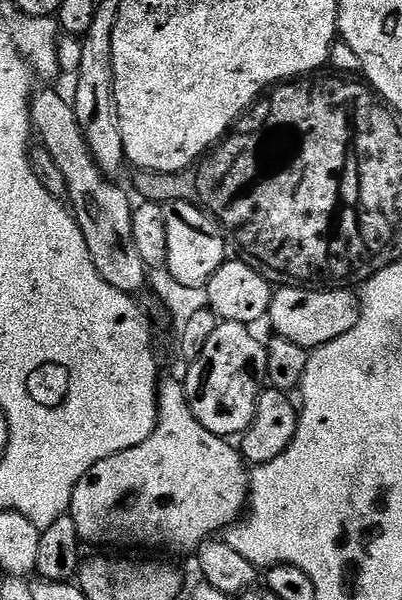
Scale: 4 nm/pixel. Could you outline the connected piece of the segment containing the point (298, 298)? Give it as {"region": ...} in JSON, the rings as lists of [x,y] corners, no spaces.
{"region":[[[279,287],[271,294],[269,322],[275,328],[274,332],[308,351],[317,350],[345,335],[358,318],[359,302],[351,289]]]}

